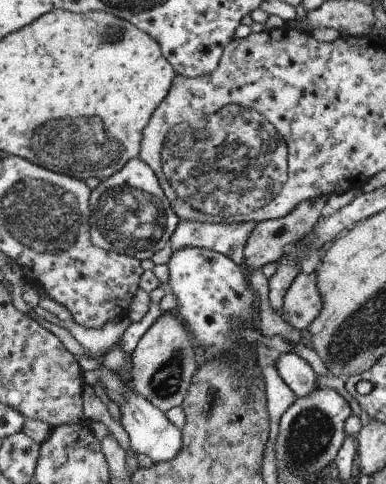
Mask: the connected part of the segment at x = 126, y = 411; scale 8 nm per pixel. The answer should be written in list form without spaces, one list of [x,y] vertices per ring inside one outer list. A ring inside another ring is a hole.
[[[103,366],[98,370],[83,372],[82,380],[84,385],[91,385],[97,381],[102,382],[110,400],[114,401],[120,411],[120,426],[128,436],[128,448],[124,454],[129,459],[132,455],[147,456],[153,463],[168,462],[178,456],[182,448],[182,435],[179,429],[175,428],[163,412],[153,407],[143,397],[134,394],[127,385],[123,385],[117,373],[106,370]]]

